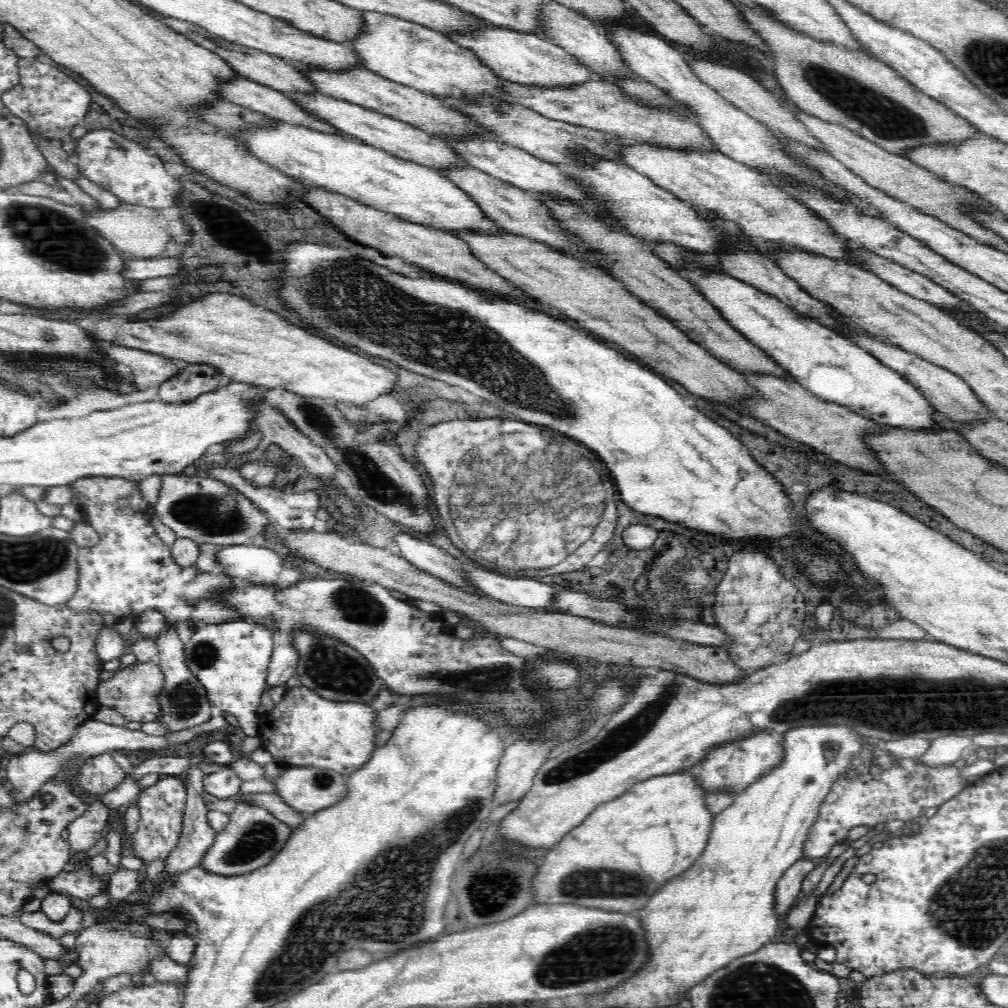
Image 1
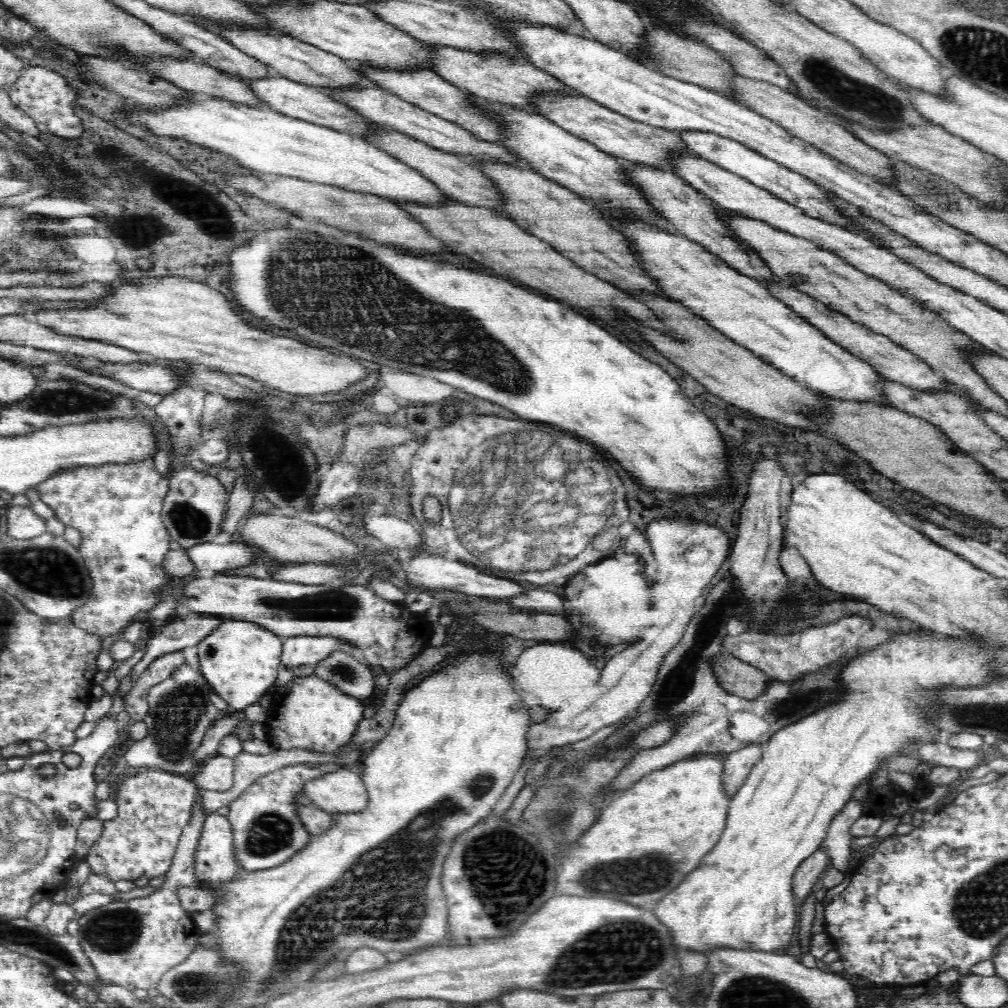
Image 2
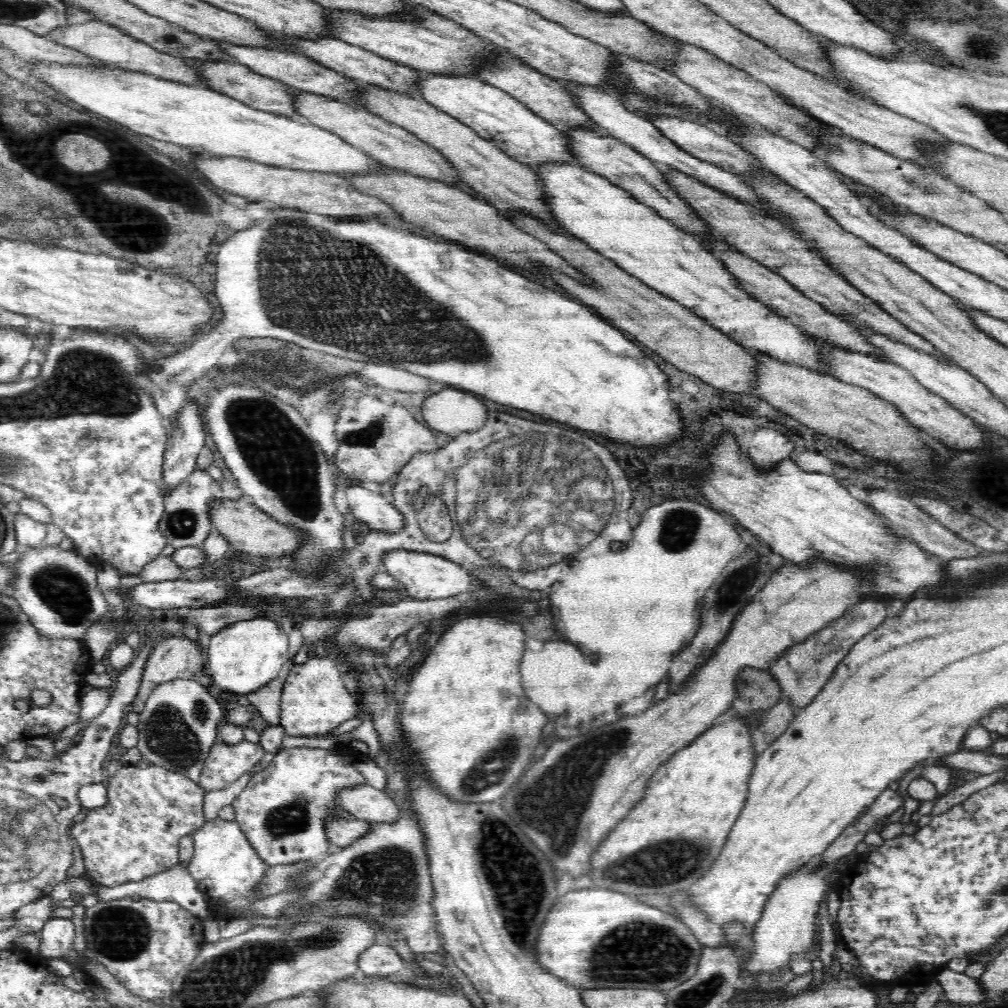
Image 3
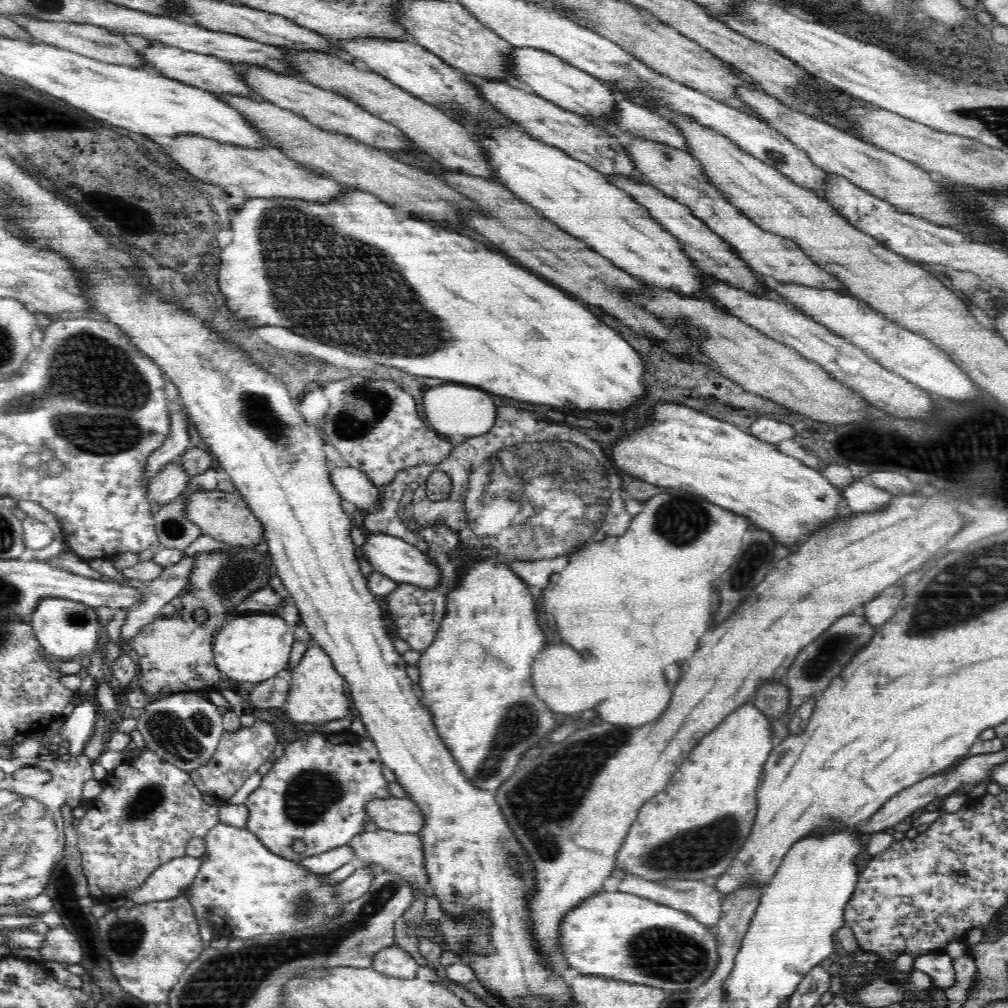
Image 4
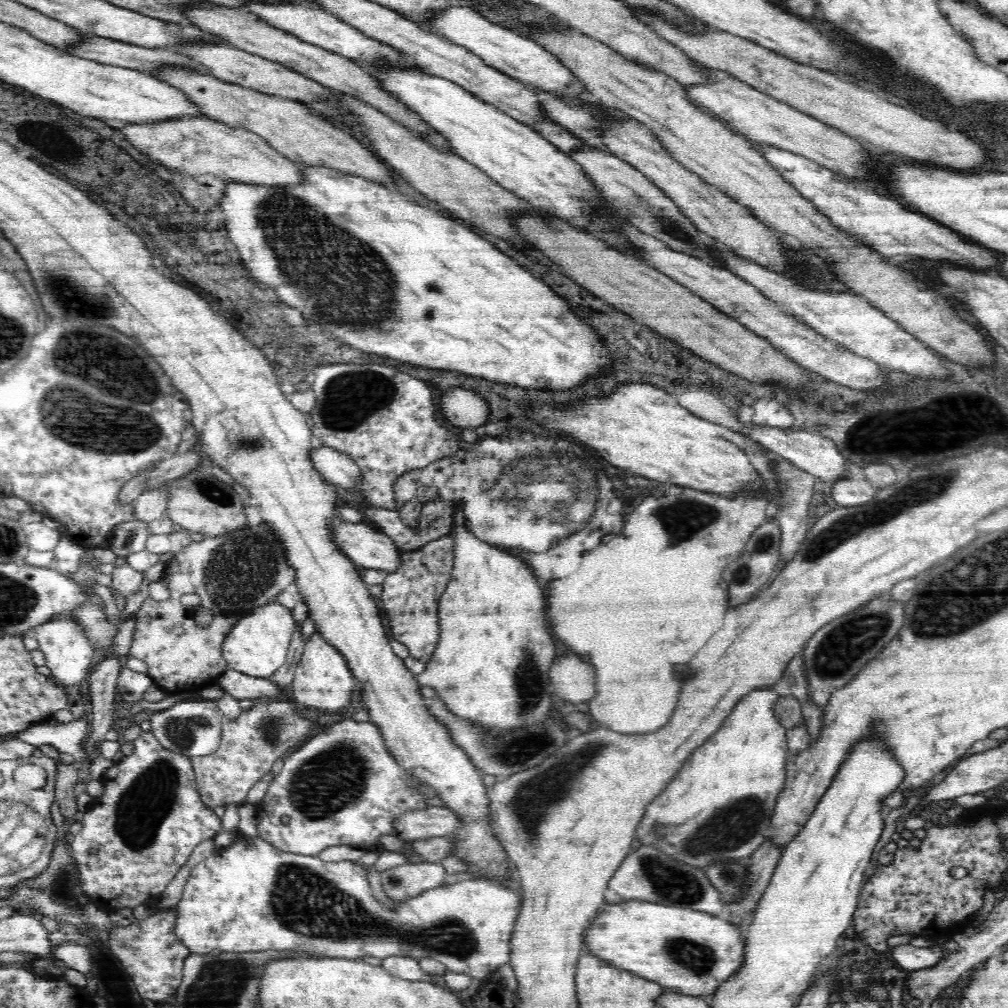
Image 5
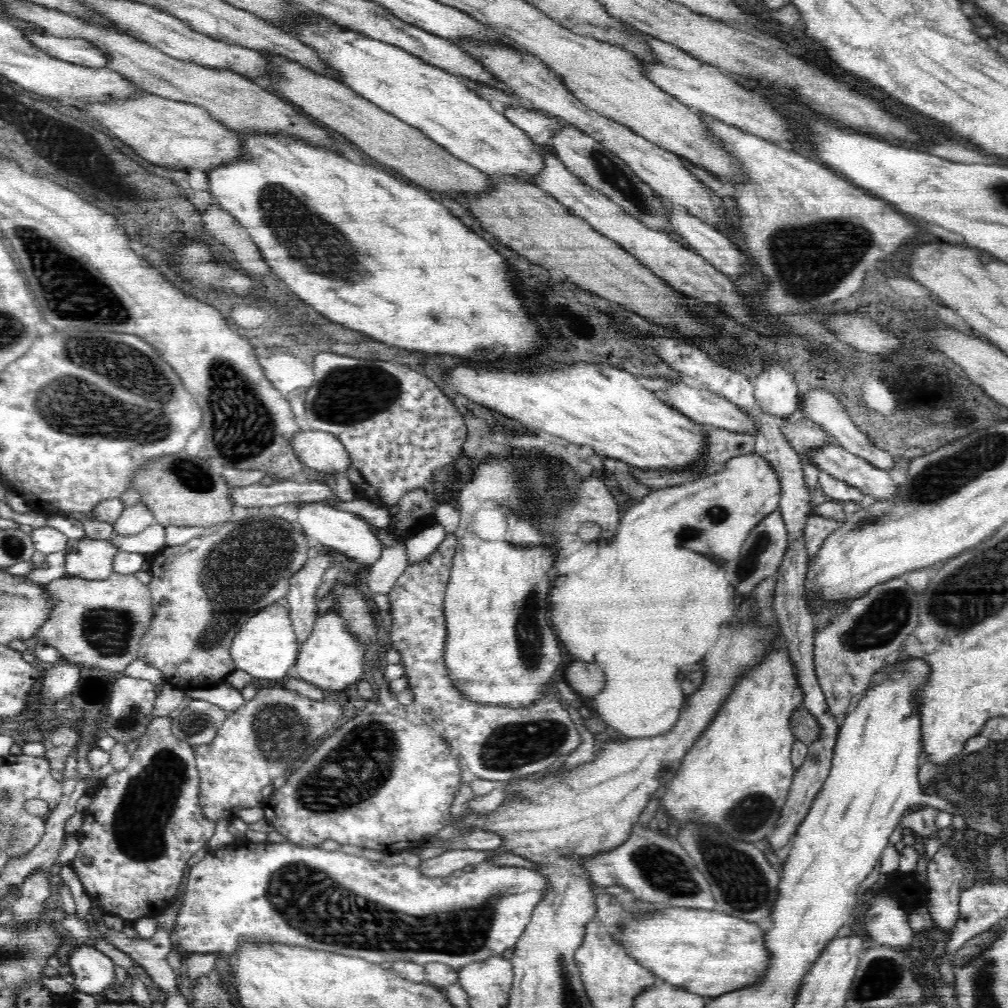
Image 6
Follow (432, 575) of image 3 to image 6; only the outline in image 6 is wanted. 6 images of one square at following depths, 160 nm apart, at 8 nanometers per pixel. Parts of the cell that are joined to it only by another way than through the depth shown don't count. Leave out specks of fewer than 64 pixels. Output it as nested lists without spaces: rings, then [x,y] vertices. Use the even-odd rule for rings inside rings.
[[[296,502],[296,504],[298,505],[298,513],[295,514],[296,524],[319,546],[327,550],[335,550],[336,553],[343,554],[346,559],[352,562],[367,565],[372,565],[380,558],[383,544],[378,540],[376,533],[372,532],[370,524],[362,517],[336,510],[323,502]]]

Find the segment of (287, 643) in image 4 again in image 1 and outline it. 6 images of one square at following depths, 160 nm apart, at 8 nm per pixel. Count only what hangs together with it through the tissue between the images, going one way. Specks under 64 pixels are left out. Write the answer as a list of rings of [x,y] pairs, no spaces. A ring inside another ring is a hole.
[[[250,620],[230,621],[226,624],[198,625],[183,651],[186,666],[206,690],[214,708],[234,715],[247,736],[257,736],[260,696],[266,690],[268,666],[272,658],[274,632]]]

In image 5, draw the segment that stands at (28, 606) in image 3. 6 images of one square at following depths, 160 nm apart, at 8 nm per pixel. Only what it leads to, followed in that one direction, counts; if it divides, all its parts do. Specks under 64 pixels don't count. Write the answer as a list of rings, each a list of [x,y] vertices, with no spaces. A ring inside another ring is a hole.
[[[59,611],[52,615],[46,622],[33,628],[28,635],[38,640],[39,649],[46,657],[46,668],[51,672],[50,678],[58,685],[72,687],[89,675],[88,668],[94,658],[93,645],[89,642],[84,625],[76,621],[69,611]]]

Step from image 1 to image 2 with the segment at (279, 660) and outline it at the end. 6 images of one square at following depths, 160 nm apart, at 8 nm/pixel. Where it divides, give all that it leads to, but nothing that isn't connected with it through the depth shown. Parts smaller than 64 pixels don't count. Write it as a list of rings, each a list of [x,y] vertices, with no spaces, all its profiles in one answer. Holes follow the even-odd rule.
[[[288,637],[282,642],[282,665],[291,669],[303,664],[315,665],[320,660],[328,658],[332,652],[347,651],[348,654],[358,655],[357,648],[349,648],[340,640],[330,637]]]

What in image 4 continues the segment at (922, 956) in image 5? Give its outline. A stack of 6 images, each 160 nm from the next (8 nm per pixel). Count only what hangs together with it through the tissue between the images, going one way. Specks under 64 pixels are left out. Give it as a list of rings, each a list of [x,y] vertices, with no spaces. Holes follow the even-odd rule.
[[[949,952],[938,957],[936,954],[930,954],[928,957],[920,957],[913,962],[913,970],[925,973],[932,978],[936,988],[952,988],[956,982],[956,971],[952,967],[953,954]]]

